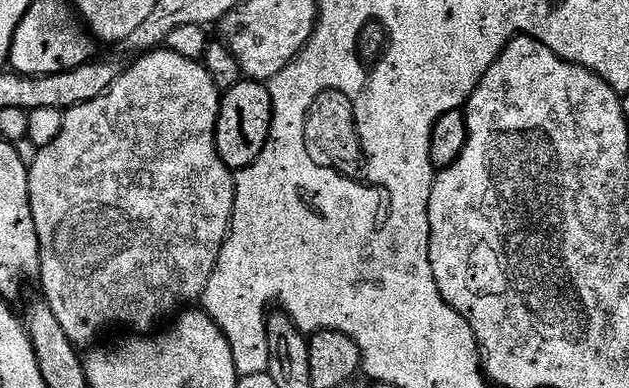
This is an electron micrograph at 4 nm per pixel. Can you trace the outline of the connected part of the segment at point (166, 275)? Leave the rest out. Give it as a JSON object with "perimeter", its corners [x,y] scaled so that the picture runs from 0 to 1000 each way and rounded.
{"perimeter":[[[253,121],[237,137],[224,139],[218,149],[219,157],[208,178],[196,175],[189,186],[188,198],[175,216],[175,227],[165,235],[165,245],[159,245],[153,255],[146,255],[140,265],[127,265],[116,271],[113,281],[103,284],[99,294],[99,325],[95,327],[95,348],[89,348],[89,358],[83,358],[83,369],[76,369],[76,379],[70,379],[60,389],[57,410],[48,423],[48,510],[51,513],[51,564],[57,564],[57,606],[64,606],[64,737],[67,735],[65,763],[83,791],[83,812],[89,812],[89,822],[95,832],[95,843],[102,843],[102,853],[108,861],[108,874],[114,874],[114,884],[126,894],[143,894],[151,887],[149,866],[161,848],[169,848],[173,838],[202,838],[211,856],[219,863],[232,863],[246,845],[243,843],[250,827],[258,827],[262,817],[275,820],[285,802],[294,799],[297,791],[316,773],[321,753],[331,740],[331,719],[337,709],[337,698],[345,688],[350,668],[350,647],[359,639],[359,611],[366,603],[366,567],[372,552],[372,459],[374,448],[359,428],[356,410],[350,410],[347,381],[343,379],[343,327],[347,325],[347,276],[350,268],[350,232],[337,214],[337,198],[331,193],[331,183],[323,173],[320,157],[307,157],[305,152],[293,152],[293,142],[280,142],[270,126]]]}

